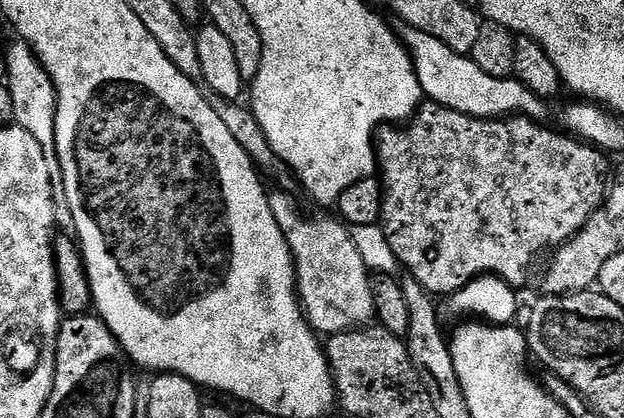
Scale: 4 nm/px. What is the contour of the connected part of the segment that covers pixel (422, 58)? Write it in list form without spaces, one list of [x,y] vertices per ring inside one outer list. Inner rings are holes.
[[[403,26],[400,38],[414,63],[422,94],[429,102],[439,103],[441,107],[477,119],[502,119],[519,115],[535,121],[545,120],[547,100],[532,93],[519,79],[488,77],[488,73],[484,73],[484,69],[480,69],[480,65],[476,65],[469,55],[448,49],[444,41],[436,41],[436,37],[415,27]]]

